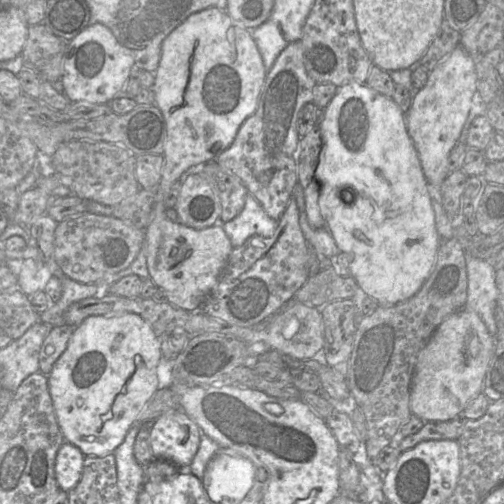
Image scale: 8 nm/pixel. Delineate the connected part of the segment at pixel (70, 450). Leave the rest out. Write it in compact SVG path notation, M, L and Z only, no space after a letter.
M64 441L60 446L55 459L55 478L59 487L69 492L79 482L84 455L75 445Z

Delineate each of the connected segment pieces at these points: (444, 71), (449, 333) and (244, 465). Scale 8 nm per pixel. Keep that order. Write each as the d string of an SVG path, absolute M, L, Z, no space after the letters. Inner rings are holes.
M459 46L430 71L426 85L415 92L405 113L408 133L417 150L429 184L440 187L448 175L449 154L457 143L477 90L477 73L473 59Z
M460 309L446 317L417 356L411 382L410 410L425 422L447 421L462 415L466 405L483 392L495 340L473 311Z
M221 454L208 464L209 485L205 492L215 503L228 498L241 501L253 486L256 467L244 457Z

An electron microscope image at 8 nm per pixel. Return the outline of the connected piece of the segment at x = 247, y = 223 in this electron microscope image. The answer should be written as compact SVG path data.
M249 192L243 210L234 219L223 222L219 218L215 226L221 227L233 248L240 247L253 235L271 237L276 231L278 221L272 219Z

